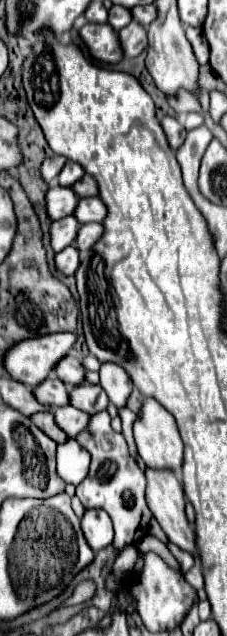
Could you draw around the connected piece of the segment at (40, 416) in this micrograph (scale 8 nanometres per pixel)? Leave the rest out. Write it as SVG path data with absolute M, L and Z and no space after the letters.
M37 413L37 415L33 415L31 419L33 419L33 423L35 423L43 433L47 433L55 443L63 443L65 439L69 439L69 435L61 433L61 429L57 427L57 423L55 423L55 419L53 419L53 413Z

